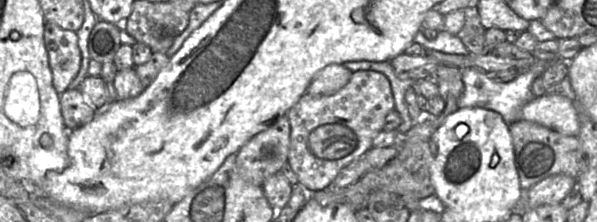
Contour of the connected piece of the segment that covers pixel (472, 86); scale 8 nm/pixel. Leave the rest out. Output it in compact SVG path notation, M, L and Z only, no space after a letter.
M572 59L557 60L556 62L536 60L527 71L520 73L518 77L510 82L497 82L477 68L470 67L461 69L461 79L464 84L464 91L458 100L458 109L471 107L487 108L499 113L508 124L522 120L522 108L535 97L531 90L534 80L541 77L544 71L551 66L552 63L562 63L567 67L570 67L571 61Z

